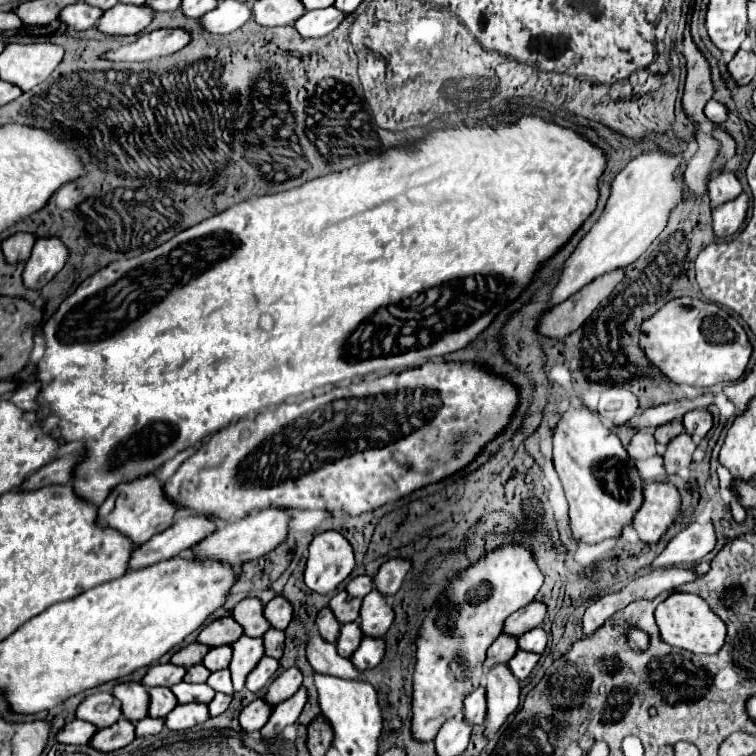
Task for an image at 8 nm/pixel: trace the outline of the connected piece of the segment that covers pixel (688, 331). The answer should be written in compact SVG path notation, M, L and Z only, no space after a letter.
M675 298L669 304L665 304L655 316L651 316L649 320L645 320L641 324L641 340L639 346L645 350L647 358L675 384L689 384L689 386L701 386L701 388L709 388L715 386L719 382L731 382L743 376L749 358L753 354L753 346L743 330L743 326L737 322L737 318L733 318L725 308L711 304L711 302L703 302L699 298Z

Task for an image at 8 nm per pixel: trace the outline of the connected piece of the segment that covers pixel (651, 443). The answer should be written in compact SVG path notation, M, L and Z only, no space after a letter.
M641 430L637 432L627 448L631 458L649 458L655 454L655 438L651 434L651 430Z

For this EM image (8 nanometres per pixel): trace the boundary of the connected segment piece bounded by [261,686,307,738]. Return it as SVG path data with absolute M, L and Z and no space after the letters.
M301 686L291 698L287 698L285 702L281 702L273 708L269 722L261 728L263 738L271 738L271 736L279 734L285 726L293 724L299 718L305 704L307 704L307 688Z

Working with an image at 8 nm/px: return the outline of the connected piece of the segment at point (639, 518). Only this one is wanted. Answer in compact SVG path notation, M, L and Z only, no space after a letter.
M653 482L645 486L645 502L633 518L641 542L657 544L675 524L681 512L681 494L669 482Z

